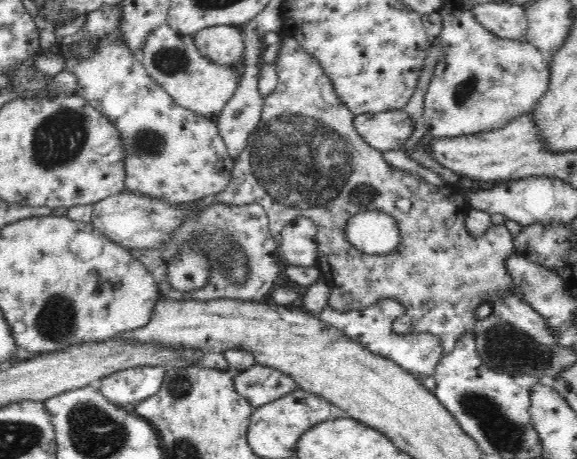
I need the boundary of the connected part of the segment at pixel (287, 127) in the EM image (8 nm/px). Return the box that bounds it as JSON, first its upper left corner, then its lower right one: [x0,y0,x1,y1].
[195,38,516,355]

